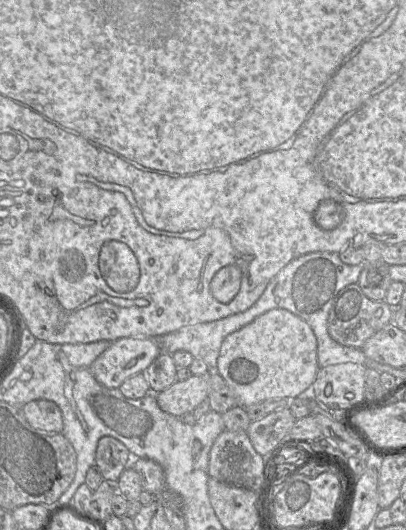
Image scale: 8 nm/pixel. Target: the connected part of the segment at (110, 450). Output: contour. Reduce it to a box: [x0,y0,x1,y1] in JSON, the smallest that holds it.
[95,436,132,483]

